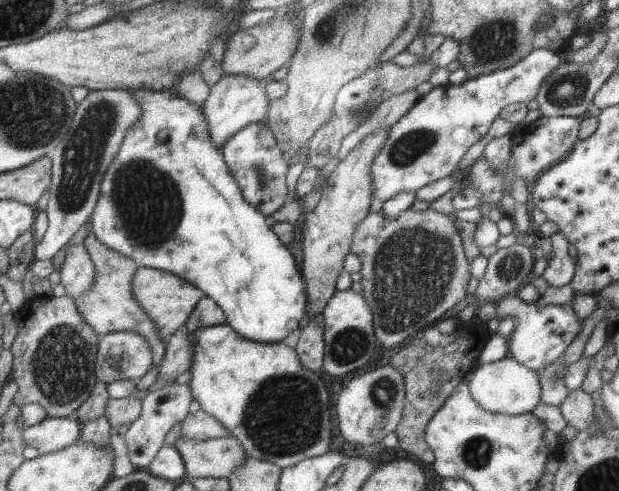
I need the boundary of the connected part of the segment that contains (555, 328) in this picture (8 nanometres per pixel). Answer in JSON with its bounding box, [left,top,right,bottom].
[495,295,582,371]

